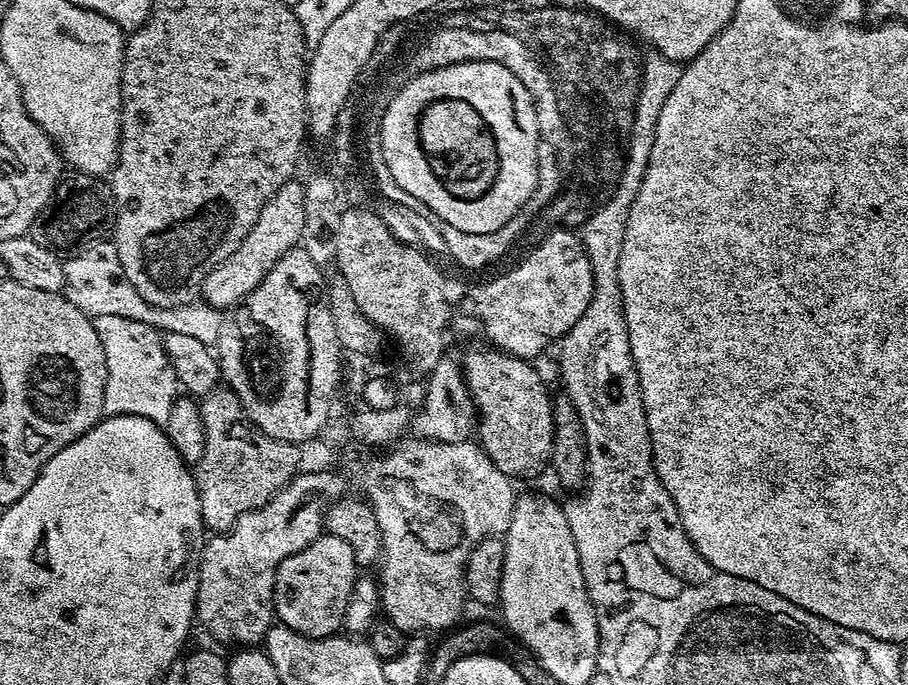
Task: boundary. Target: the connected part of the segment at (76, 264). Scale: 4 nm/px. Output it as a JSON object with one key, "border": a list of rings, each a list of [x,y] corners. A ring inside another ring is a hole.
{"border":[[[109,239],[97,240],[80,249],[79,252],[67,257],[64,261],[65,282],[63,295],[90,318],[96,319],[103,315],[115,314],[120,318],[131,318],[134,321],[150,325],[160,333],[174,333],[189,335],[213,347],[221,334],[223,313],[203,302],[183,304],[180,307],[160,307],[146,302],[134,284],[126,276],[122,262],[118,259],[118,252],[113,241]]]}

